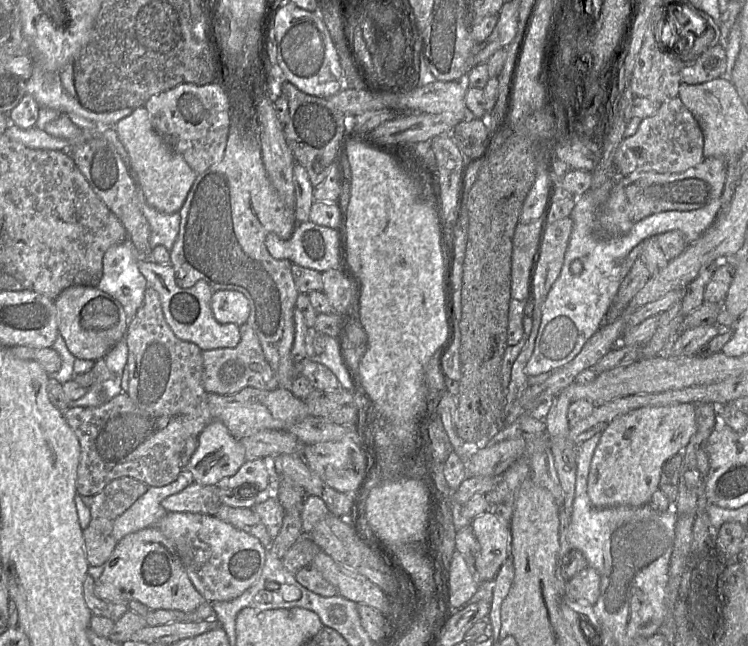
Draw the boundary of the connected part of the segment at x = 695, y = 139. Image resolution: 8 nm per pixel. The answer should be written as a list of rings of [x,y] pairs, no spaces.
[[[676,97],[660,105],[657,112],[642,119],[636,133],[624,138],[615,151],[619,176],[633,172],[681,173],[704,160],[702,130],[682,101]]]

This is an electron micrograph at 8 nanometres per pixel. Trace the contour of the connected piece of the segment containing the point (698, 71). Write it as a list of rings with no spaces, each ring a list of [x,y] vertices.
[[[715,45],[682,69],[681,82],[695,85],[721,78],[726,71],[726,66],[725,48]]]

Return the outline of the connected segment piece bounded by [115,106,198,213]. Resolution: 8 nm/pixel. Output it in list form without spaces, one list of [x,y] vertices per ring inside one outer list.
[[[145,106],[135,108],[130,115],[119,120],[115,131],[129,154],[133,179],[146,202],[162,213],[179,212],[198,174],[155,131]]]

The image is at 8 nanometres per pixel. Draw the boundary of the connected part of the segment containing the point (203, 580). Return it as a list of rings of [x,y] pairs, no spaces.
[[[167,512],[153,526],[172,542],[191,583],[205,601],[232,600],[251,587],[262,573],[266,548],[259,539],[216,515]]]

